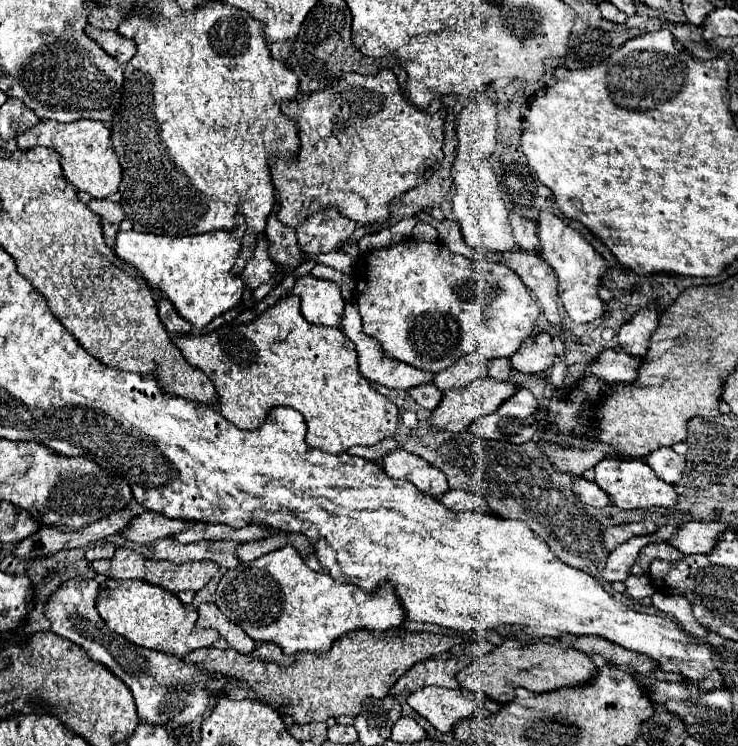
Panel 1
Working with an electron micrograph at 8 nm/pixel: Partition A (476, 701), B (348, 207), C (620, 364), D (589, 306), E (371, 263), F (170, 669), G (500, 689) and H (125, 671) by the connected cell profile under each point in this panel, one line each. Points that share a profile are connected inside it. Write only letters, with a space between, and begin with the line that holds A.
A
B
C
D
E
F H
G

